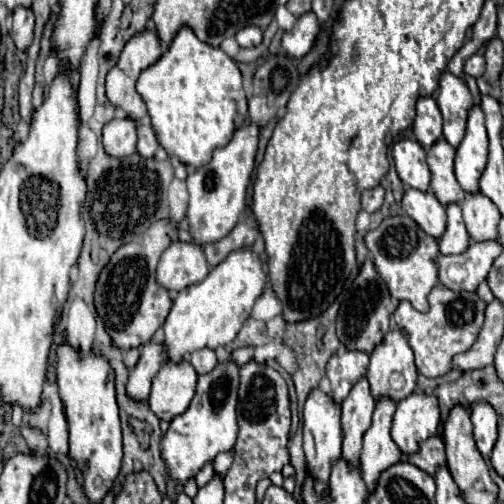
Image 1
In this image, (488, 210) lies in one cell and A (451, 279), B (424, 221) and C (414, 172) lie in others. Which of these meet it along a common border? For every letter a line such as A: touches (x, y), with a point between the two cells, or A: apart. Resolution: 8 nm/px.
A: touches (484, 241)
B: apart
C: apart

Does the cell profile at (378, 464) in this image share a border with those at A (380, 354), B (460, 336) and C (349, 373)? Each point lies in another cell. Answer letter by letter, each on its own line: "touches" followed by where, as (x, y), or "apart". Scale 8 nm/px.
A: touches (388, 399)
B: apart
C: apart

